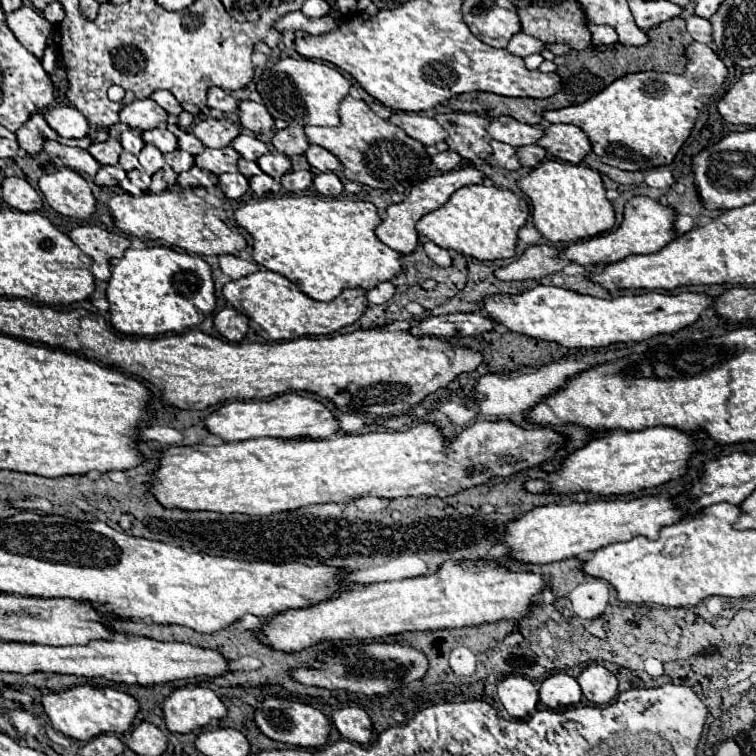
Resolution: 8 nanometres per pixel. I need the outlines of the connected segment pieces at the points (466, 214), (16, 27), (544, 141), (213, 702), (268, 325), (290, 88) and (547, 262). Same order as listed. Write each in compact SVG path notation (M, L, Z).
M467 185L457 189L443 207L421 217L417 223L417 231L443 249L471 255L479 261L495 261L515 255L517 231L525 225L527 217L527 201L511 193L509 189L499 189L493 185Z
M23 5L17 11L9 13L7 25L29 53L33 53L37 59L43 59L47 37L53 25L35 7Z
M549 125L545 135L537 141L553 157L559 157L569 163L581 163L581 159L591 151L587 135L577 125Z
M187 685L187 687L179 687L175 689L163 703L163 715L165 715L165 723L167 729L173 733L191 733L199 727L205 727L211 723L211 719L223 719L227 715L225 705L221 703L221 699L217 697L215 691L211 691L209 687L199 687L199 685Z
M259 269L247 277L229 281L223 287L223 297L237 311L245 313L249 317L249 327L267 341L289 341L303 335L329 335L341 327L353 325L367 309L365 291L359 287L343 289L339 297L323 303L307 297L287 277L269 269Z
M285 57L273 67L265 69L257 81L257 91L275 119L295 121L299 125L339 125L337 109L343 97L349 95L349 79L345 79L335 67L311 59Z
M533 245L523 251L519 259L513 263L499 267L493 271L493 275L499 281L523 281L523 279L541 279L545 275L551 275L557 271L557 249L549 245Z

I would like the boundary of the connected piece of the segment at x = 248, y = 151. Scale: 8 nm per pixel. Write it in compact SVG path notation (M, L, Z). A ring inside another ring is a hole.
M245 133L237 135L237 137L233 139L231 147L233 147L243 159L251 159L251 161L257 161L261 155L265 155L265 153L269 151L267 145L265 145L261 139L257 139L255 135L245 135Z

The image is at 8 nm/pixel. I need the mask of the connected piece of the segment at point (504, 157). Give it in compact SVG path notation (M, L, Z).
M491 141L489 145L493 149L493 159L497 165L501 165L505 169L521 169L521 163L515 155L515 147L501 143L501 141Z

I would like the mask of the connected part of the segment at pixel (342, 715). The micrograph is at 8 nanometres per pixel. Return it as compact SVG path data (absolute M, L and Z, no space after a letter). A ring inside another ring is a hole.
M345 707L335 711L333 723L339 729L339 733L349 741L367 745L373 737L373 723L369 715L359 707Z

